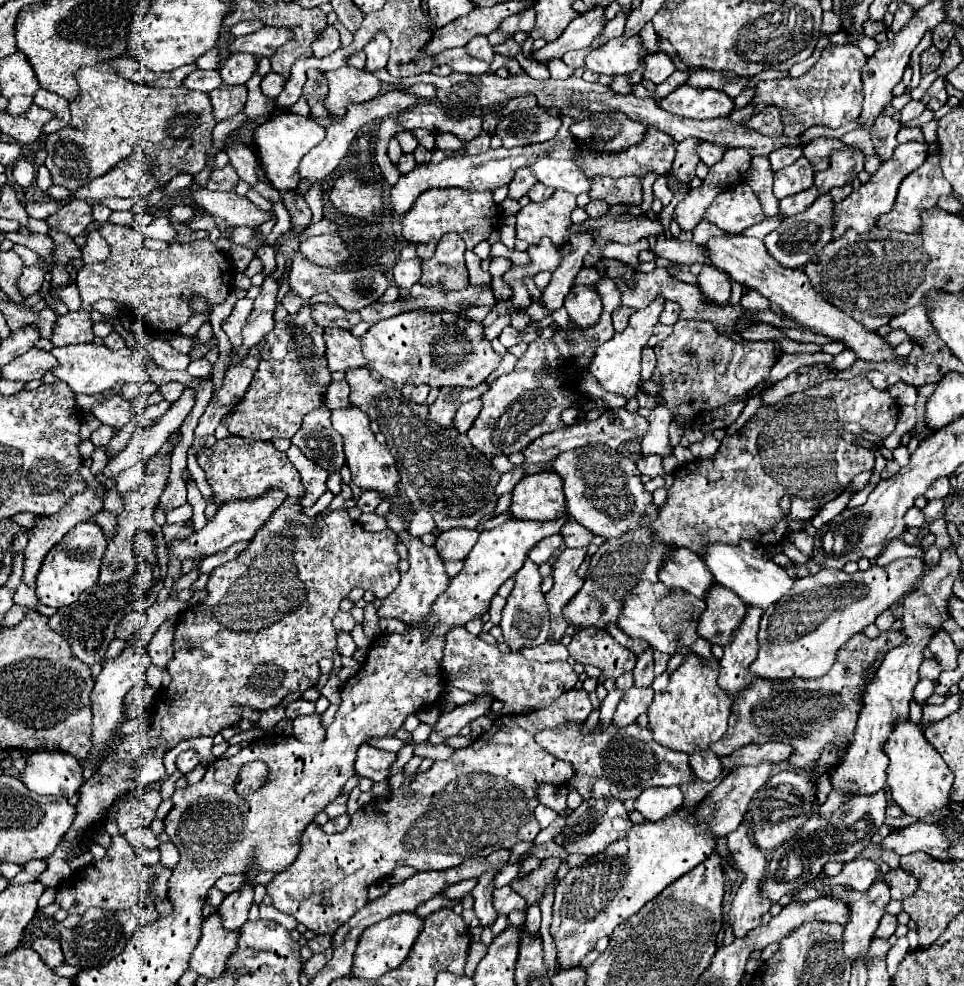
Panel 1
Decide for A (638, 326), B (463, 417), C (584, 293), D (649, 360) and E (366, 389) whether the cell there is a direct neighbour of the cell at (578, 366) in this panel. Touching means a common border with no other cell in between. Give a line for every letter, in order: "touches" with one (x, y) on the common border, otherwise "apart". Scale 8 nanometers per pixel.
A: touches (596, 349)
B: touches (477, 414)
C: touches (600, 314)
D: apart
E: touches (475, 447)

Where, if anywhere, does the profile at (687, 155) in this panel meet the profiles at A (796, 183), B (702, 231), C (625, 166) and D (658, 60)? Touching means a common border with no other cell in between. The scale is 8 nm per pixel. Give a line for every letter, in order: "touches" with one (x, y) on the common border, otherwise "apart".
A: apart
B: apart
C: touches (674, 157)
D: apart

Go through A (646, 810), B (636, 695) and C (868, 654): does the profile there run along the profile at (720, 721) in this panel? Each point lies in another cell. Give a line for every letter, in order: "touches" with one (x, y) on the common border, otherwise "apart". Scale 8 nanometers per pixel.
A: apart
B: touches (651, 702)
C: touches (726, 727)

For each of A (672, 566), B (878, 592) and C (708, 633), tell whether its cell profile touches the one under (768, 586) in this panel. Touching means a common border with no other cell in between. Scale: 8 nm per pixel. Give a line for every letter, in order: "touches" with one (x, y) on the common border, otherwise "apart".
A: touches (710, 571)
B: touches (781, 596)
C: touches (734, 592)

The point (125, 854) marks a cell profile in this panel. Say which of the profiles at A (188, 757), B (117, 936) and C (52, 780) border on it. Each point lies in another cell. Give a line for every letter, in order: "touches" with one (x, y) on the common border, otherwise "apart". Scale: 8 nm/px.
A: apart
B: touches (108, 910)
C: apart

